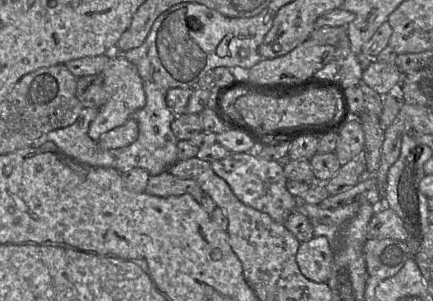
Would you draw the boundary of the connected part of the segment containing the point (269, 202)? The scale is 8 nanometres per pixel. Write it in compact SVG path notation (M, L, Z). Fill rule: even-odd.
M255 151L231 152L227 157L210 163L212 170L227 182L243 204L269 215L275 222L284 224L300 201L287 190L288 179L282 163L260 158Z

